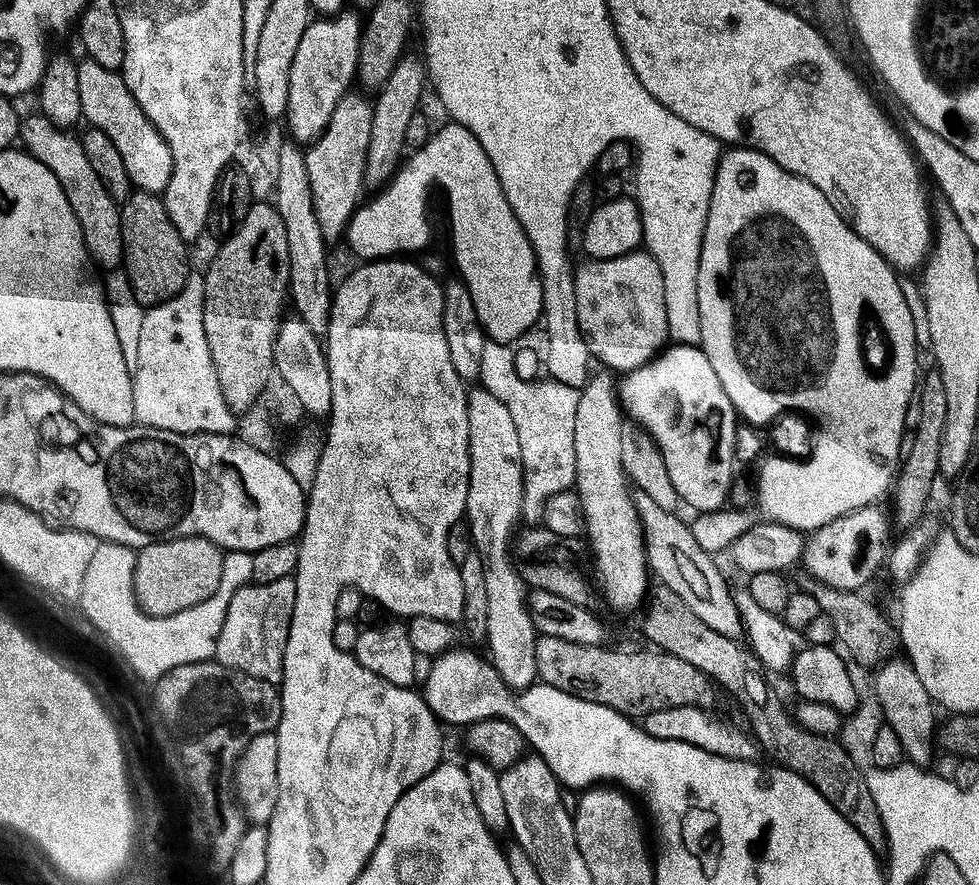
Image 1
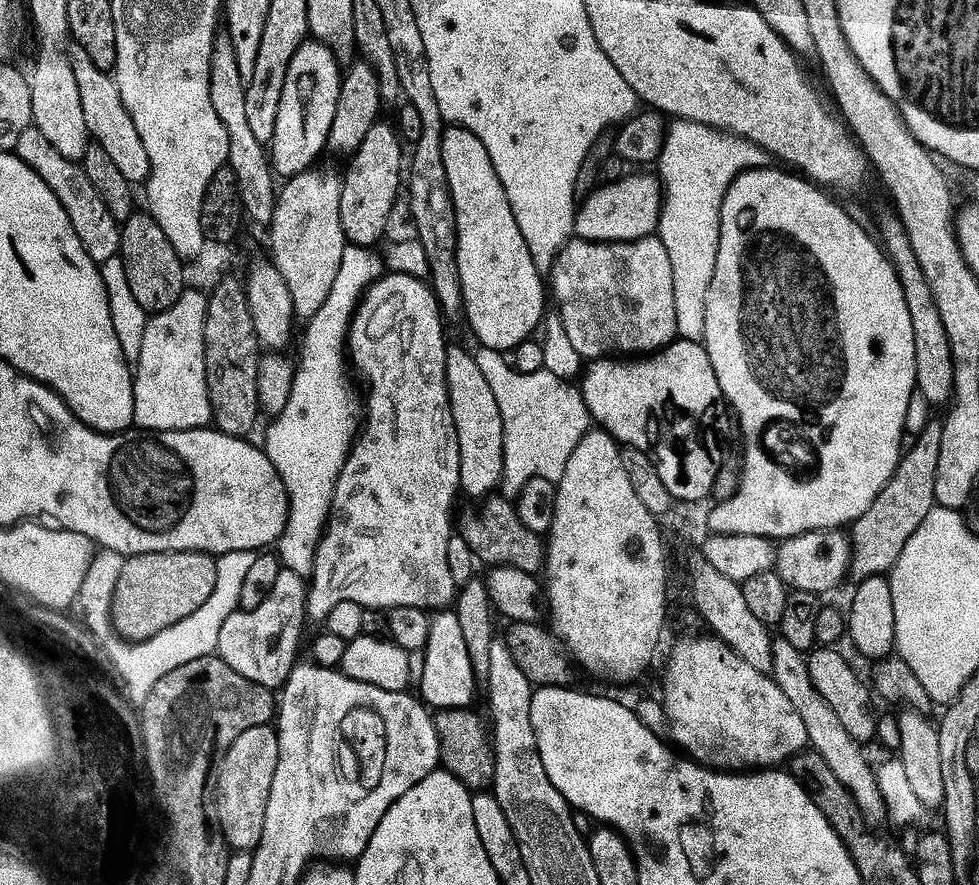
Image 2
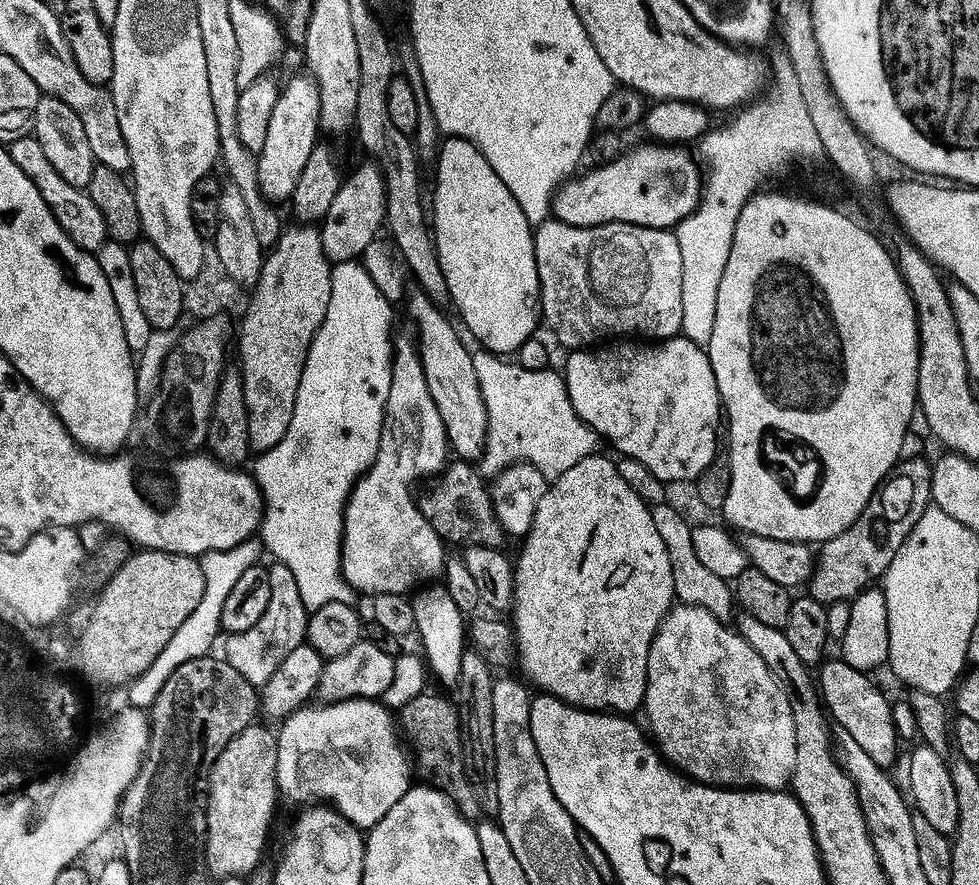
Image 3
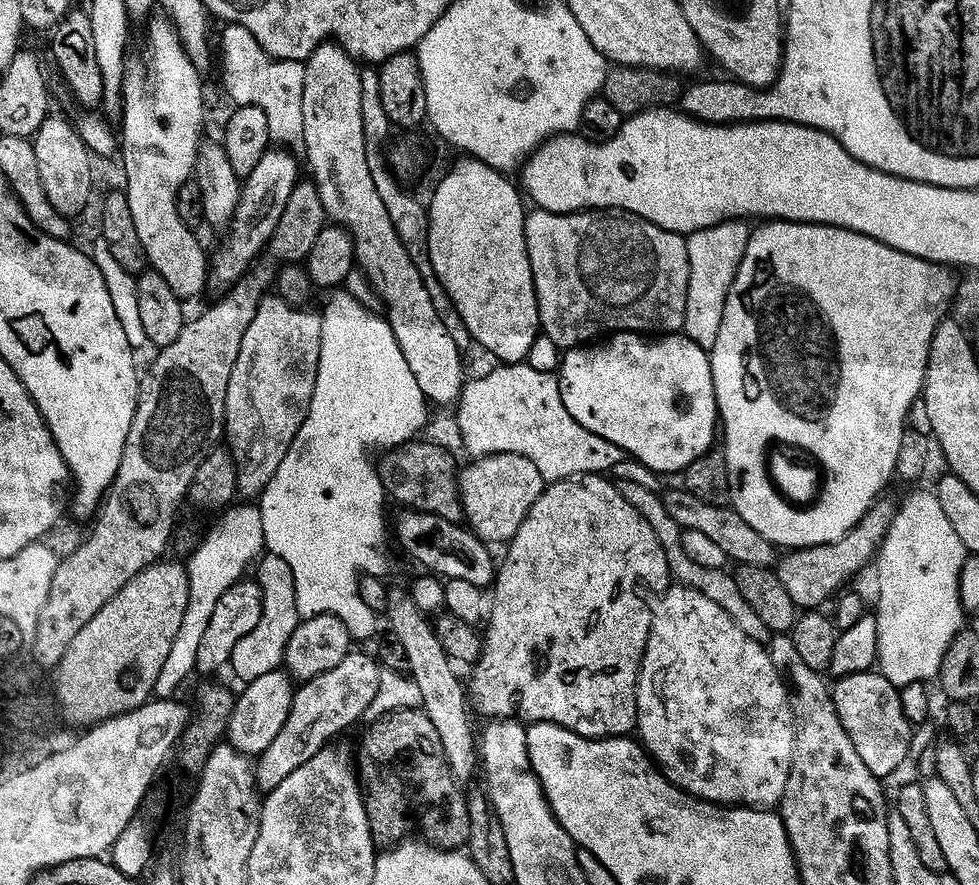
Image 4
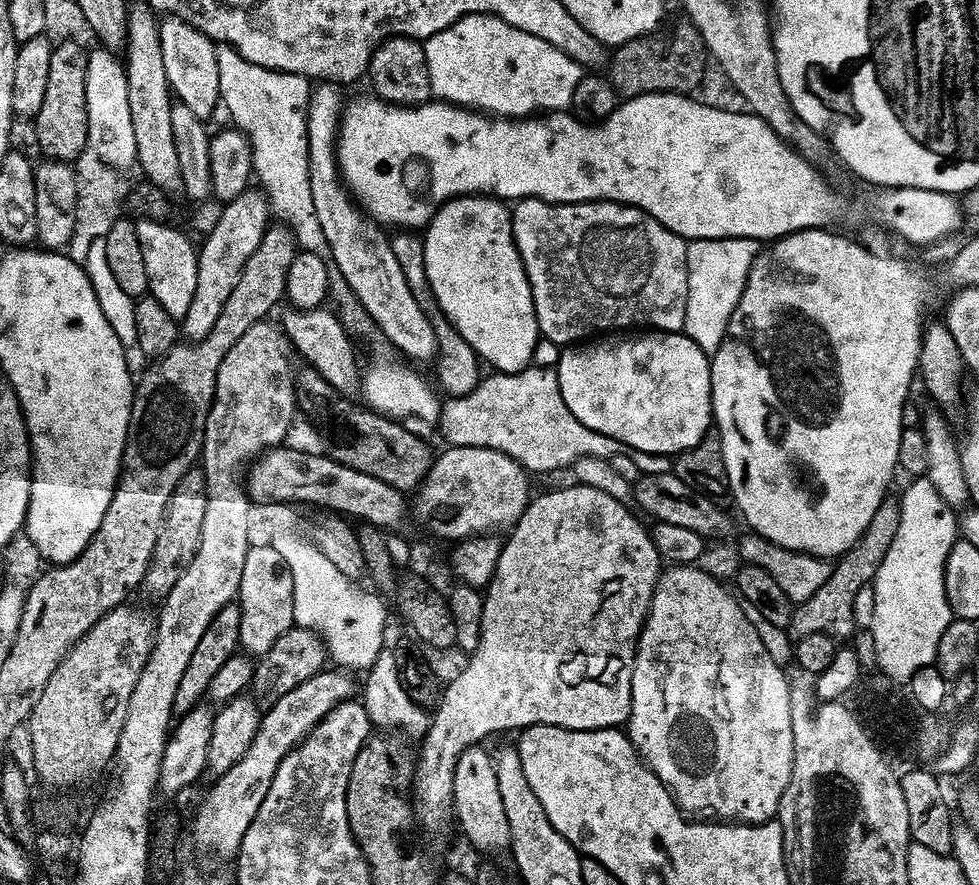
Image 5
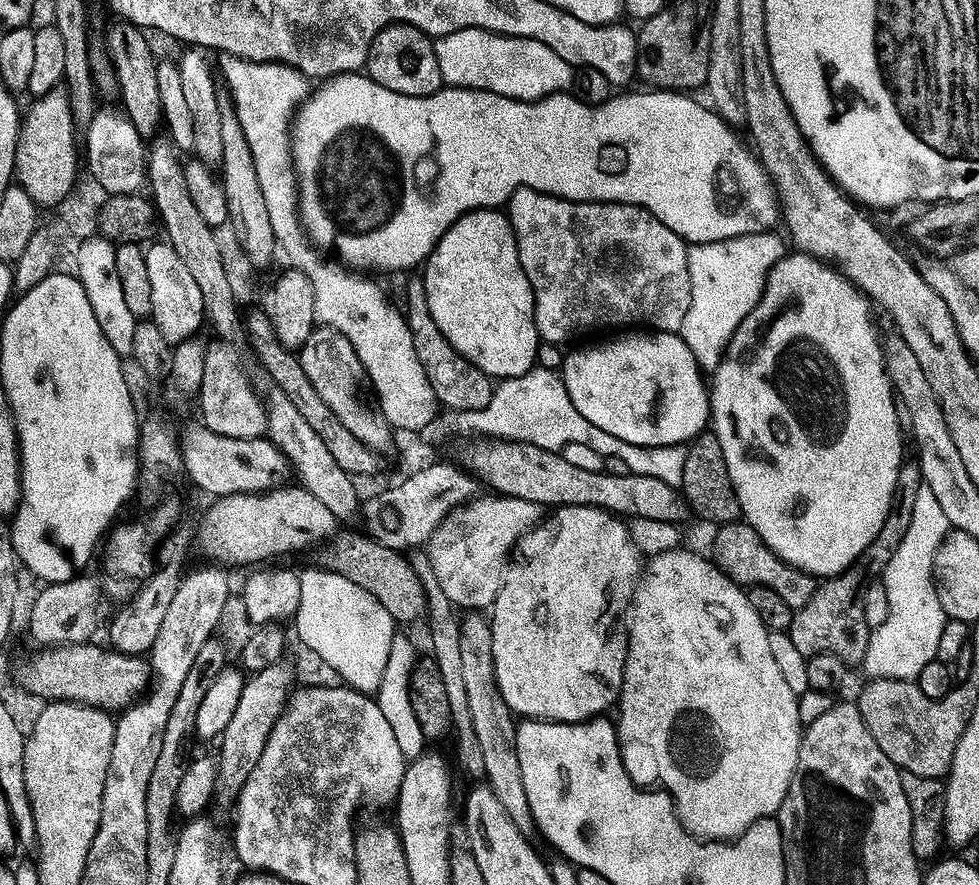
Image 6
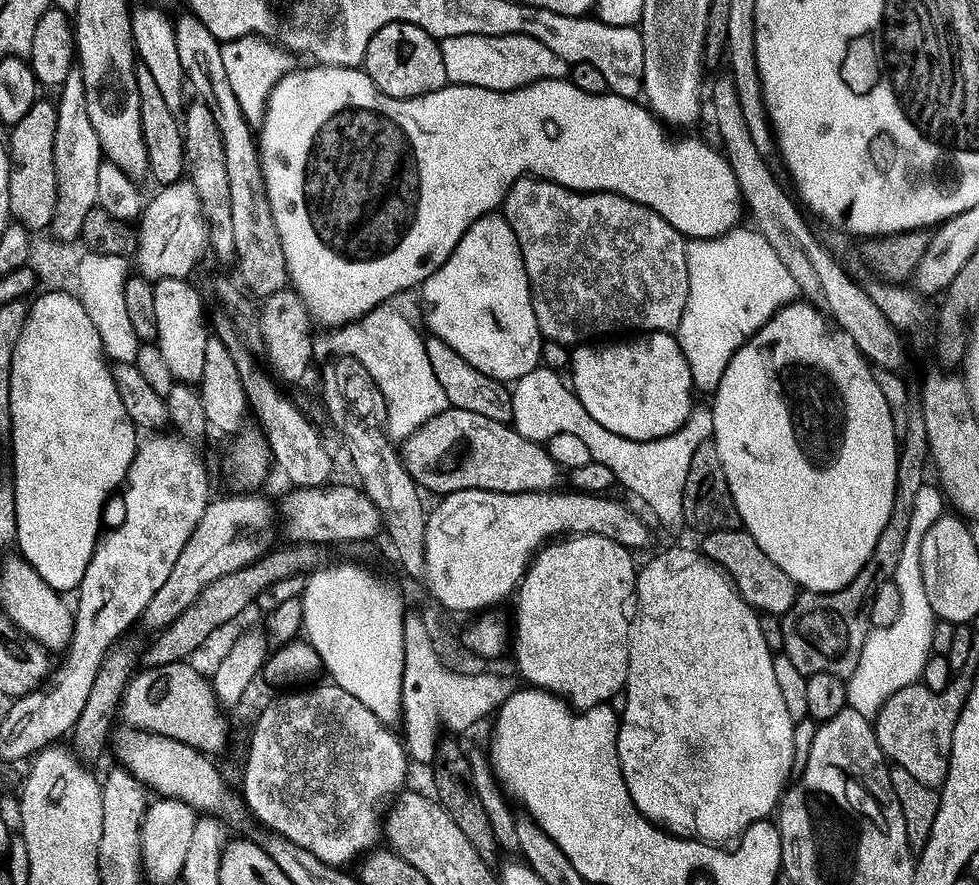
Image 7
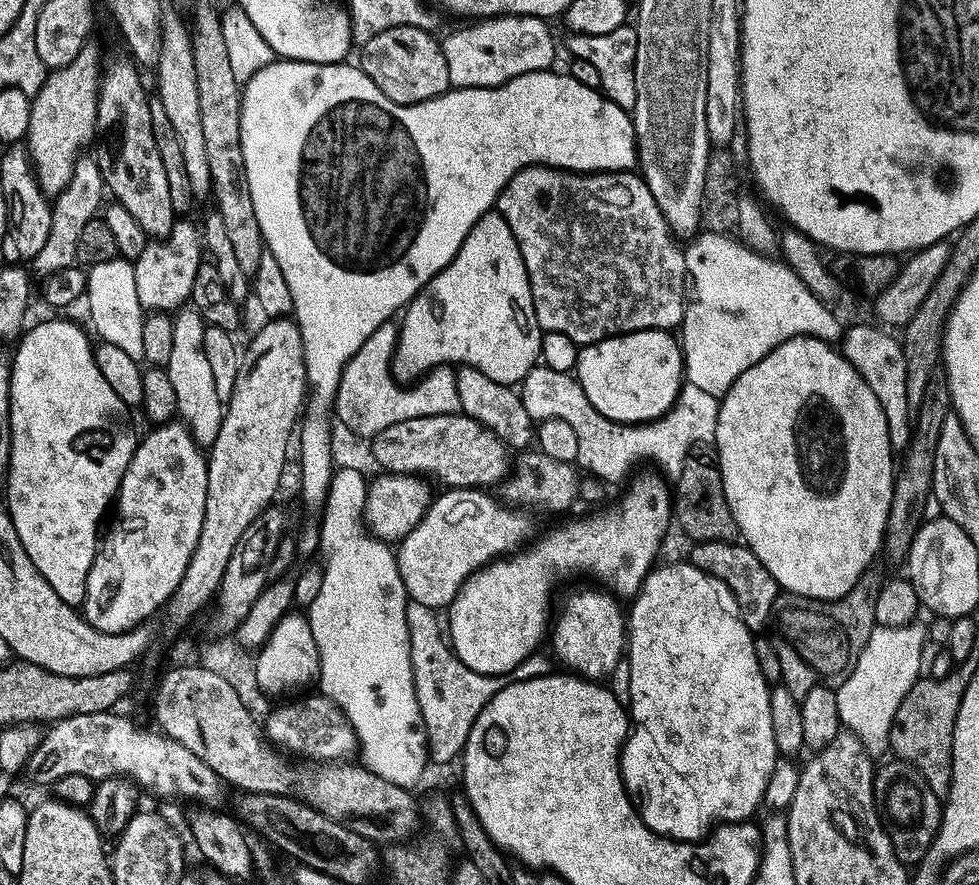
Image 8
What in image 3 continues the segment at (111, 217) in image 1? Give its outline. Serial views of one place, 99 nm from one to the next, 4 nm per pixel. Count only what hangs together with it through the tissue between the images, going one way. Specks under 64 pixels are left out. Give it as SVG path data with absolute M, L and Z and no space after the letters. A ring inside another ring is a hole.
M29 134L13 140L7 145L7 149L10 158L14 158L14 163L23 170L26 178L30 178L30 182L34 182L34 186L38 186L38 194L42 194L42 198L46 200L46 206L50 206L58 226L62 226L62 230L66 230L68 237L82 250L93 254L98 251L104 241L109 239L109 235L106 230L106 222L102 218L102 210L98 210L98 206L94 206L87 191L78 186L70 186L70 182L66 182L66 178L62 178L62 174L58 174L58 170L54 170L54 166L50 166L42 146L38 146L35 135Z

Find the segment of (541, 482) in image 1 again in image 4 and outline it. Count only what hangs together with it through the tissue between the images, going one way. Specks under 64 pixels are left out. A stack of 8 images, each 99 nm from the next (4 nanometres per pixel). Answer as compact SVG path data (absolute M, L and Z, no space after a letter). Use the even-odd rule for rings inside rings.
M521 362L519 364L501 363L500 368L492 368L485 376L476 376L467 381L464 389L460 393L459 401L455 405L456 410L456 428L460 431L460 436L464 439L464 448L469 452L469 457L487 456L494 452L517 452L526 458L530 458L530 462L534 462L534 466L538 466L538 474L542 474L545 482L553 480L567 480L570 476L578 476L585 472L594 472L597 474L608 474L615 469L616 463L622 459L622 453L618 446L614 446L614 442L610 442L606 438L602 438L598 434L594 434L590 430L586 430L586 426L582 426L572 415L570 410L566 410L566 406L562 406L562 394L560 393L559 379L551 372L543 372L542 370L534 370L528 363Z

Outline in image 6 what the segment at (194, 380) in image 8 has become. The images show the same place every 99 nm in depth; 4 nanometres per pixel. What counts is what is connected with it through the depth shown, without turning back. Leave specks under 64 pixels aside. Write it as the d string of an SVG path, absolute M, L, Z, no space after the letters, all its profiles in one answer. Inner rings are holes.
M167 242L156 243L149 243L144 254L146 271L150 274L150 298L154 301L150 318L175 346L191 341L199 333L196 331L202 326L205 327L202 290L198 290L194 274L190 274L190 269L186 266L186 262L182 262L176 249Z

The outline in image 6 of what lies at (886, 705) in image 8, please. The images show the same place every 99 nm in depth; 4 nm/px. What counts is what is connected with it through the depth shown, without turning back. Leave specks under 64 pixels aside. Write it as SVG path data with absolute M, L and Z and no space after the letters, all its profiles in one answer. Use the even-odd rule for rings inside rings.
M925 486L920 487L918 498L914 498L910 530L906 530L906 538L898 542L898 550L894 550L894 558L890 558L882 577L890 612L886 614L886 622L882 622L882 626L871 629L862 665L865 677L916 680L919 671L936 660L938 638L941 637L946 617L942 602L938 602L932 577L934 554L949 530L946 515L942 514L933 491Z

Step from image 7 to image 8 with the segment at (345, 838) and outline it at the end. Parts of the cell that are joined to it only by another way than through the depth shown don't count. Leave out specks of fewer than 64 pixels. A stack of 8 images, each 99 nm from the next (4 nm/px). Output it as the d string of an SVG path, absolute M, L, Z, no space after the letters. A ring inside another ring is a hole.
M323 694L308 696L305 700L296 700L293 704L284 704L281 708L273 707L263 721L262 728L267 739L277 749L285 753L293 752L296 756L304 756L308 762L340 762L357 751L356 731L344 717L331 698Z

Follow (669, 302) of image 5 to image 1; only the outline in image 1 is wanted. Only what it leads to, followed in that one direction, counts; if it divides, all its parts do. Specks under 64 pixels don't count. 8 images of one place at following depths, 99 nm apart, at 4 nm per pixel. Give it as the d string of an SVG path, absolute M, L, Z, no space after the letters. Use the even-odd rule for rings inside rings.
M646 250L627 252L618 258L605 260L585 259L581 268L574 272L576 281L576 313L582 338L586 342L589 353L601 360L605 369L616 374L632 372L641 368L657 355L669 343L666 326L666 290L662 282L662 270L658 270L658 262Z

